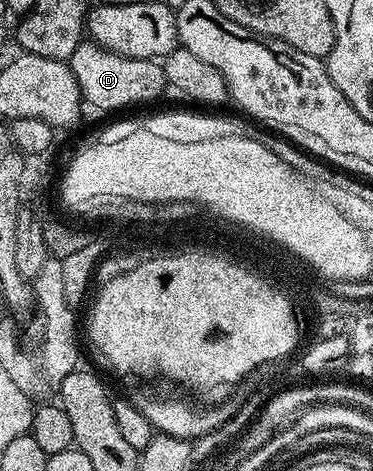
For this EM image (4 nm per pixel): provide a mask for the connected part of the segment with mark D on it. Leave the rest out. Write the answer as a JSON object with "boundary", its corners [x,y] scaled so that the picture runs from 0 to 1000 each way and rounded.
{"boundary":[[[223,87],[180,127],[212,180],[225,217],[282,236],[314,236],[322,227],[357,227],[365,219],[399,219],[432,210],[442,197],[445,168],[434,136],[418,123],[354,125],[298,113],[247,87]]]}

